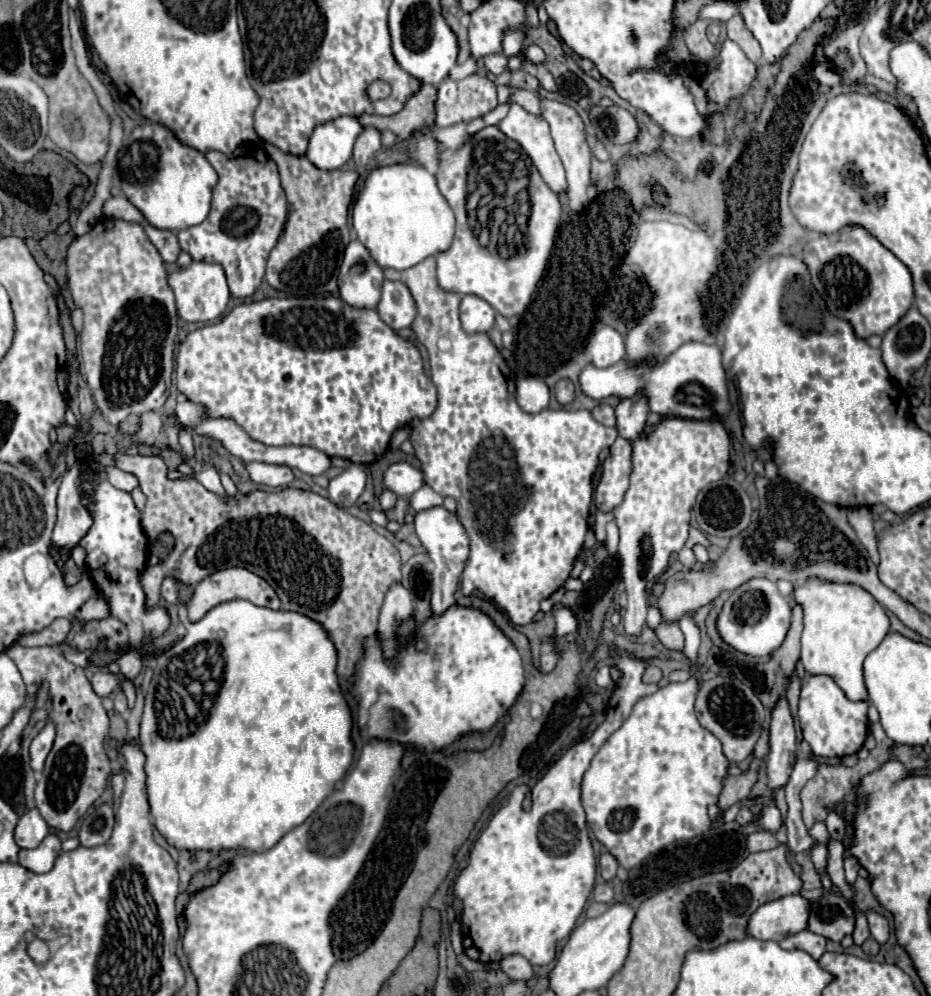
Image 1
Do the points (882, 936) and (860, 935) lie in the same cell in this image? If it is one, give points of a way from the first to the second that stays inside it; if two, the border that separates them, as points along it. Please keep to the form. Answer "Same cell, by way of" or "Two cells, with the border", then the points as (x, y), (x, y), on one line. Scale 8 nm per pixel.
Two cells, with the border (865, 913), (871, 937)

